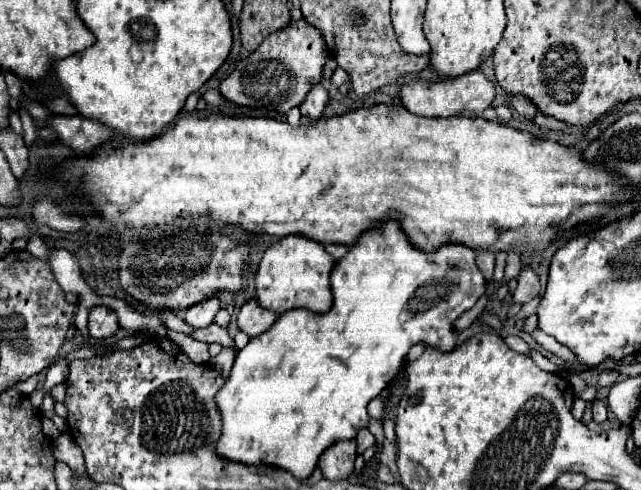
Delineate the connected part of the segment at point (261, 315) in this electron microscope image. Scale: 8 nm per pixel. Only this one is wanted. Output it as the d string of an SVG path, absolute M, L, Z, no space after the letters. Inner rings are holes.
M255 299L247 301L241 309L239 309L239 315L237 315L237 325L243 333L247 333L249 337L257 337L261 335L263 331L267 331L275 319L279 315L275 311L267 311L263 307L259 307L259 303Z

